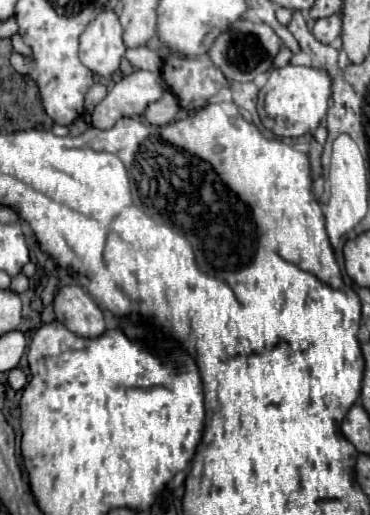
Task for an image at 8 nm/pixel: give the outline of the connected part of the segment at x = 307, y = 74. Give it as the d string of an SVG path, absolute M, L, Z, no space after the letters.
M287 64L269 72L269 80L259 92L257 112L265 128L271 130L275 136L295 138L307 132L313 134L327 116L331 94L331 78L323 68Z

